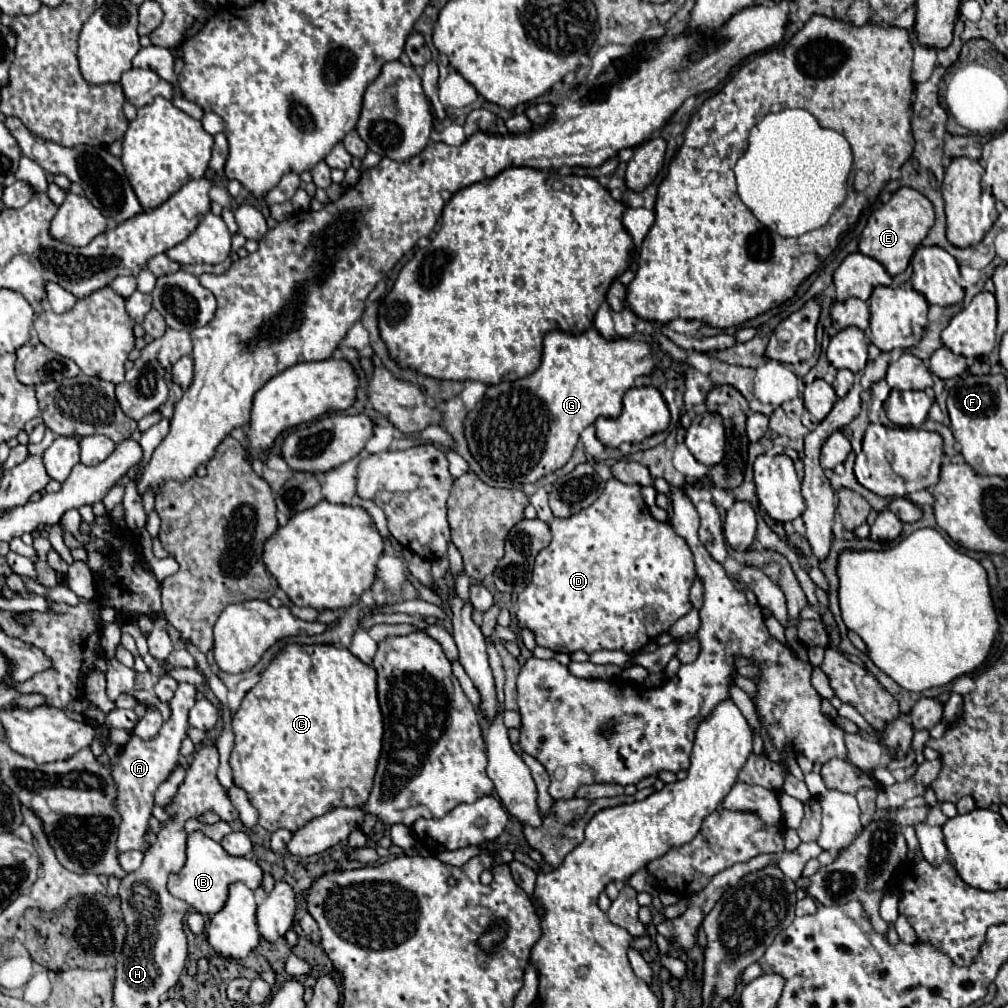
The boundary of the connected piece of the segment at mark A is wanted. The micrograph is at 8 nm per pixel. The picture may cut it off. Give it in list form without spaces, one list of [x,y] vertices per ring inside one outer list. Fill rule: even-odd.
[[[181,682],[175,696],[169,702],[171,716],[163,726],[159,728],[159,734],[151,740],[141,740],[139,736],[131,736],[129,742],[121,748],[119,752],[119,764],[111,766],[111,776],[115,778],[117,786],[117,798],[115,798],[115,810],[119,810],[121,816],[121,826],[119,826],[119,840],[117,848],[119,852],[125,850],[139,850],[145,852],[147,842],[145,842],[145,832],[149,828],[149,818],[153,810],[153,794],[163,784],[169,774],[179,766],[181,758],[181,742],[187,738],[187,712],[195,704],[195,686]]]

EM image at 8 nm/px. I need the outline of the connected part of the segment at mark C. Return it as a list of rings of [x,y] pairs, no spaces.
[[[285,644],[279,654],[269,662],[269,666],[261,672],[259,682],[245,694],[241,708],[233,714],[233,732],[235,732],[235,748],[231,752],[231,768],[233,768],[233,782],[235,786],[243,788],[251,800],[251,804],[259,810],[259,824],[275,832],[279,828],[287,828],[291,832],[303,828],[313,818],[319,818],[327,812],[331,812],[337,806],[361,806],[367,802],[373,776],[377,770],[377,760],[383,746],[383,718],[377,702],[377,674],[371,666],[363,664],[359,658],[355,658],[347,648],[337,648],[331,644]]]

